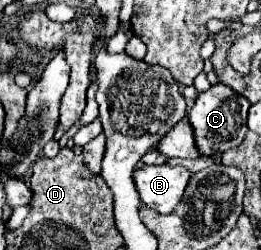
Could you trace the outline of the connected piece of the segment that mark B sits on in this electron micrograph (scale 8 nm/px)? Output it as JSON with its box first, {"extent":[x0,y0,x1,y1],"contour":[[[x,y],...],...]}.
{"extent":[133,165,189,213],"contour":[[[145,165],[135,169],[133,181],[143,205],[157,213],[171,213],[183,197],[183,189],[189,183],[189,171],[171,165]]]}

